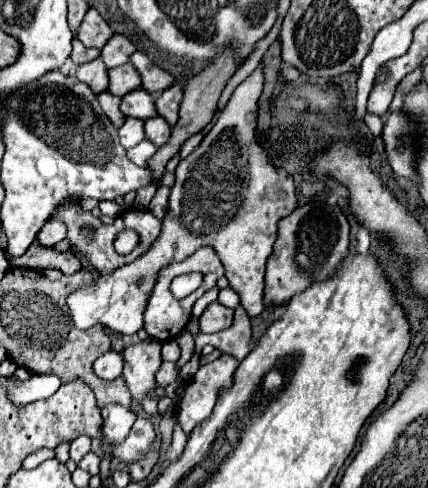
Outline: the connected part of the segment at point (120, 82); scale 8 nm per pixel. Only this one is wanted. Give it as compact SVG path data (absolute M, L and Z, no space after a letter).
M124 63L116 69L110 69L108 77L110 77L110 87L108 89L110 89L110 93L114 93L118 97L124 97L126 93L130 93L132 89L138 89L142 85L140 75L132 67L132 63Z

